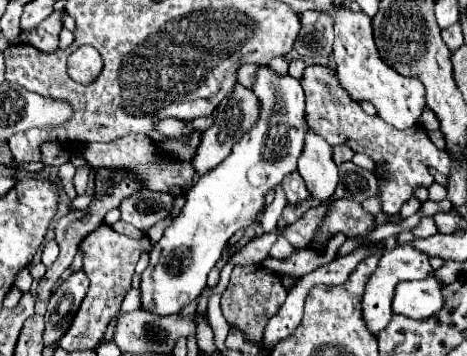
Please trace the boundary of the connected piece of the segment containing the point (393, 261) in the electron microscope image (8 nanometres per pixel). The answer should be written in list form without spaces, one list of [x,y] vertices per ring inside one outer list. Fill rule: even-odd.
[[[396,243],[396,247],[392,251],[382,255],[382,259],[378,263],[378,269],[372,273],[372,277],[366,285],[364,299],[362,299],[362,315],[364,315],[364,321],[370,329],[370,333],[378,335],[390,323],[390,317],[392,317],[392,307],[390,305],[392,305],[396,285],[400,281],[426,279],[428,273],[432,273],[432,267],[428,265],[426,253],[418,253],[418,249],[414,249],[414,245],[410,245],[410,243]]]

